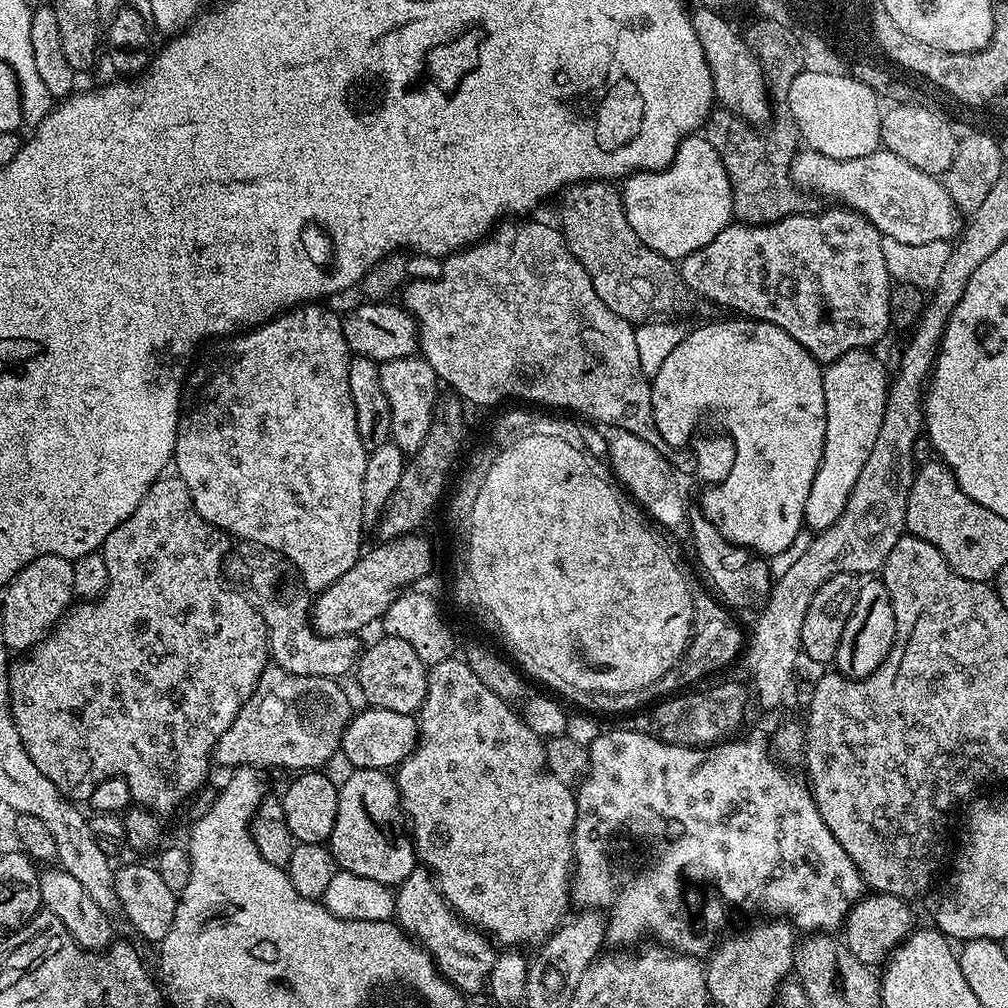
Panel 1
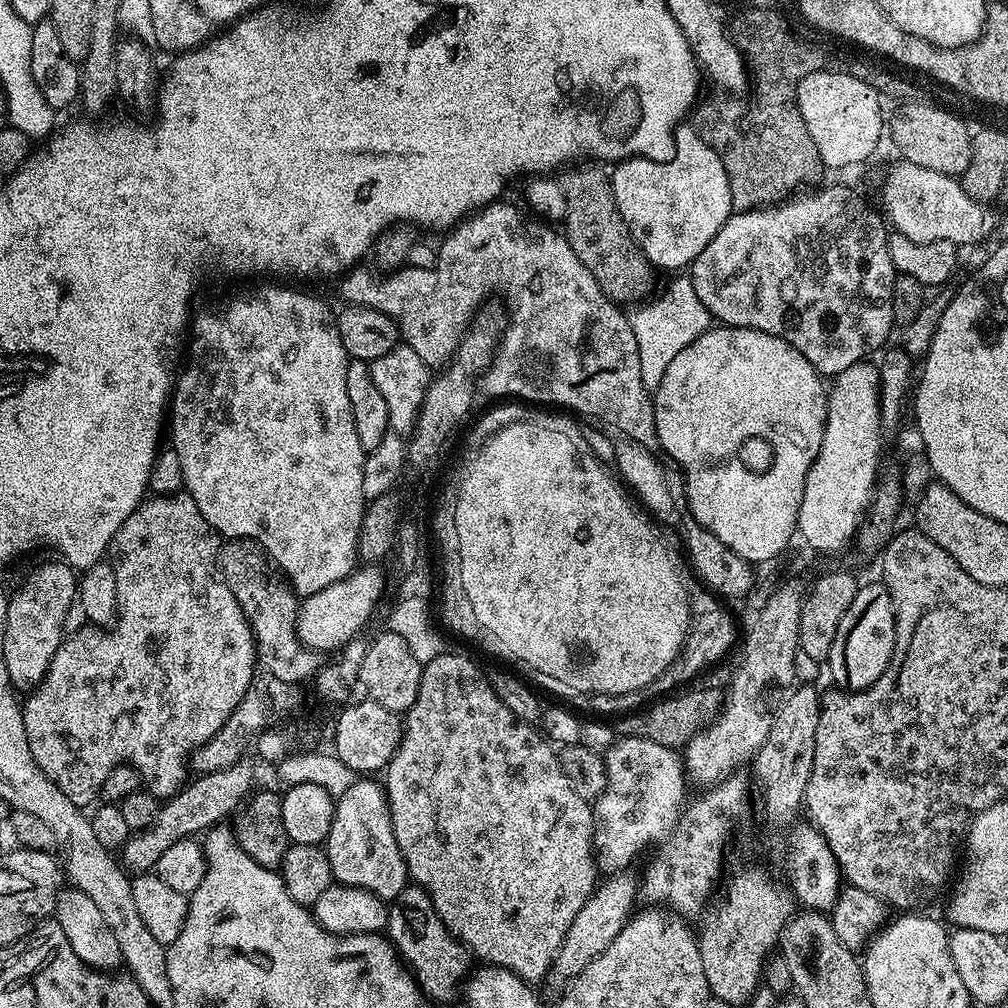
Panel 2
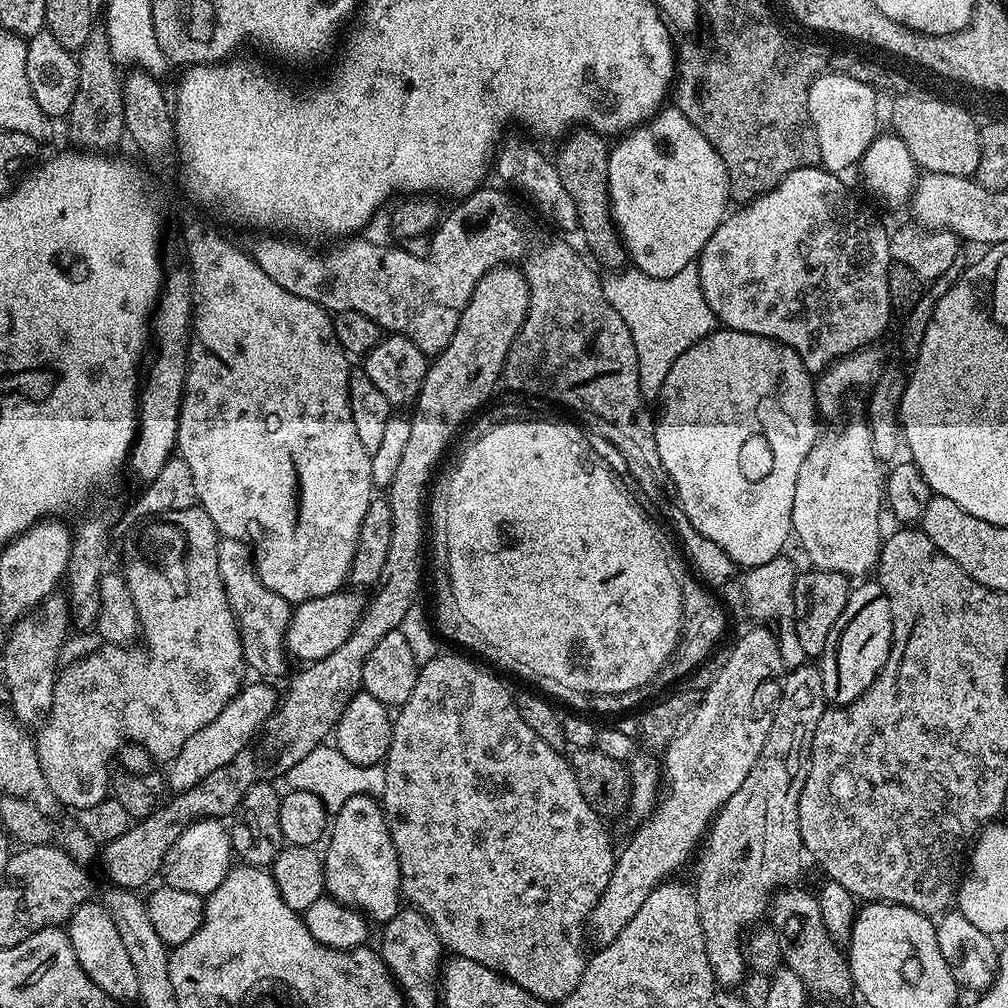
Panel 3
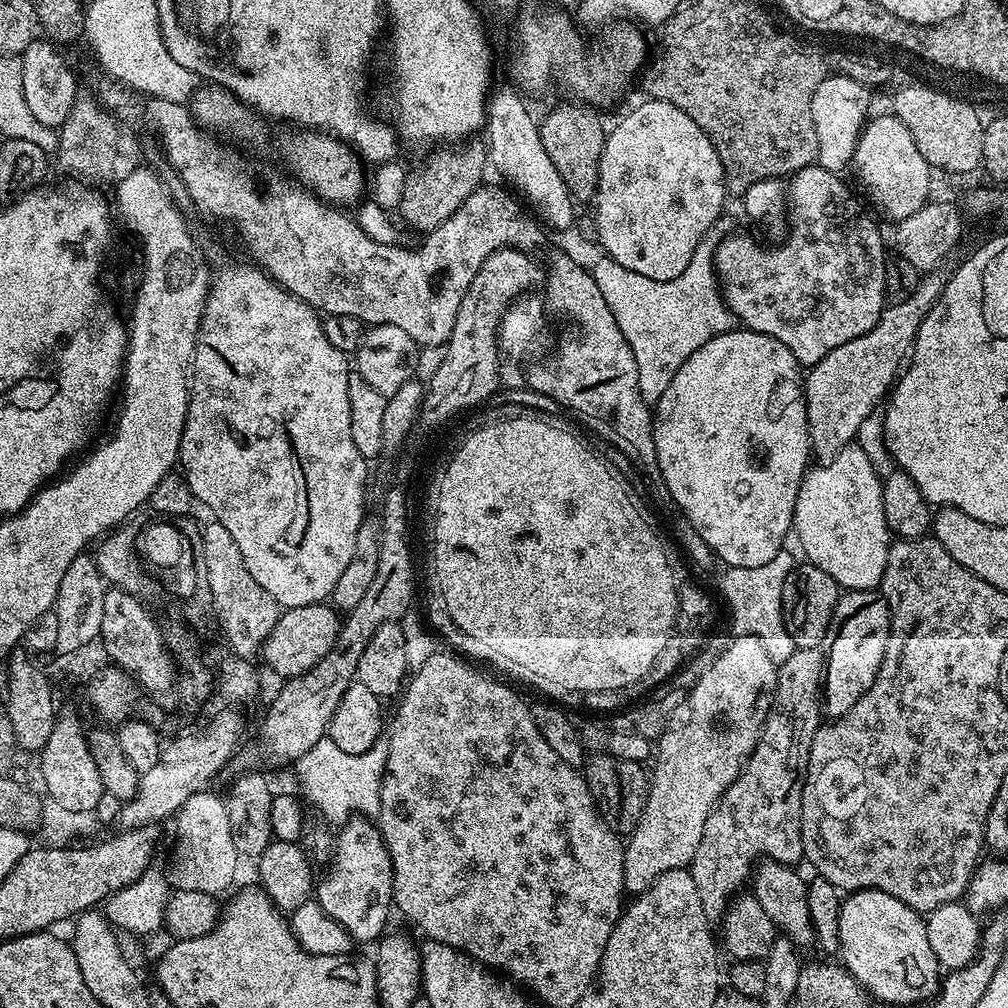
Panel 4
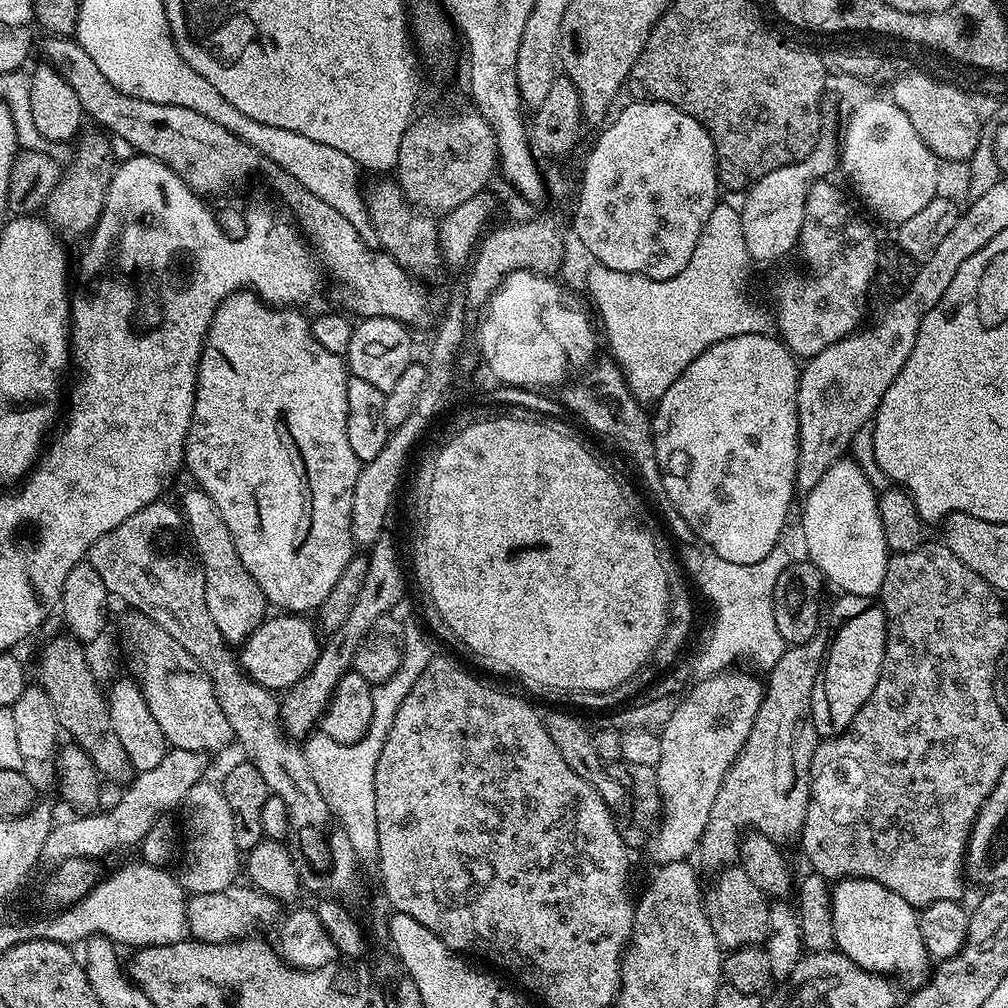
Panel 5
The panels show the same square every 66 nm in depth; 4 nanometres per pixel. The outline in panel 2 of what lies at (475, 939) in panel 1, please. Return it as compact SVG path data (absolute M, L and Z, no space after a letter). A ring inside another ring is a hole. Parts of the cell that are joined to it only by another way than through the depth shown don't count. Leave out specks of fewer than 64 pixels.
M410 884L391 901L385 933L429 1000L450 999L456 992L456 983L469 975L468 949L448 933L424 889Z

